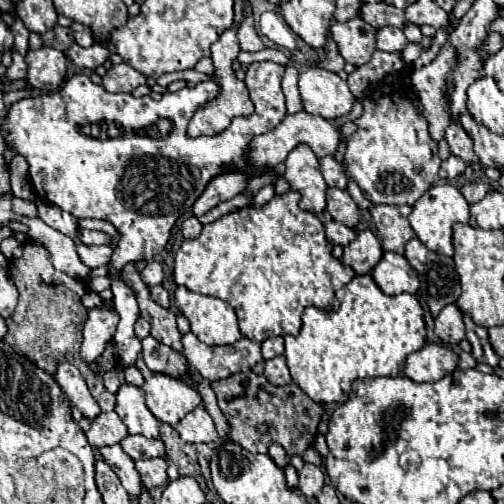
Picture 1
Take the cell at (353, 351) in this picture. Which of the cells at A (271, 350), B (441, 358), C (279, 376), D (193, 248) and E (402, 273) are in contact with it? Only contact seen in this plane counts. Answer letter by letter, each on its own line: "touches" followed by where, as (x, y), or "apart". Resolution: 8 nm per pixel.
A: touches (284, 345)
B: touches (409, 355)
C: touches (287, 367)
D: touches (301, 317)
E: touches (389, 294)

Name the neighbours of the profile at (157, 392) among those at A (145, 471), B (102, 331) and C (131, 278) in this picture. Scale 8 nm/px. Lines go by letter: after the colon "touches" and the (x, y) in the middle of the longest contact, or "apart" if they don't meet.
A: apart
B: apart
C: apart

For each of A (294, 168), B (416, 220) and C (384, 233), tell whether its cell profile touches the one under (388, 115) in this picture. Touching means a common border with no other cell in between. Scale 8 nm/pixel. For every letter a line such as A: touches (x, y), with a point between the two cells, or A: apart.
A: apart
B: touches (422, 194)
C: touches (392, 205)

